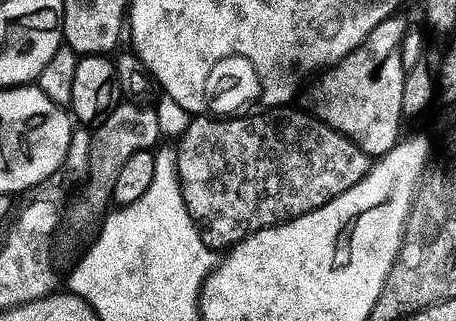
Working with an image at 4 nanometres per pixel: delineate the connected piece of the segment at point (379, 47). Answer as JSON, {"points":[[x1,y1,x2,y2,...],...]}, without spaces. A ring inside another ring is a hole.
{"points":[[393,16,385,20,382,24,378,24,378,28,374,28,374,32,356,49,355,52,353,52,353,54,343,58,337,66,331,67,327,72,321,73,318,78,320,83,312,90,312,107,310,107,312,117,317,118,320,122,326,123,330,128,334,128,342,136,346,136,359,150,366,152,369,158,373,160,385,158,385,156,398,145,402,138,402,135,400,135,400,122,403,123,405,121,405,116,403,114,403,92,406,75,404,69,404,38,409,32,410,23,408,23,406,19,400,17,401,16]]}

